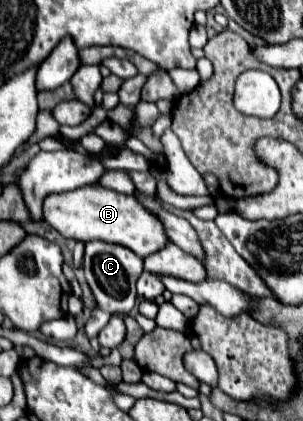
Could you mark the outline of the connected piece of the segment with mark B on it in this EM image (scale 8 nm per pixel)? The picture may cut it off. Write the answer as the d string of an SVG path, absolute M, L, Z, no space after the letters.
M100 184L92 186L82 186L72 192L62 192L62 194L48 194L44 198L44 216L46 222L58 230L66 238L82 240L82 242L92 242L92 240L102 240L110 244L120 244L140 258L146 258L148 254L158 252L166 244L164 228L162 222L144 210L134 196L126 196L108 188L102 188Z

